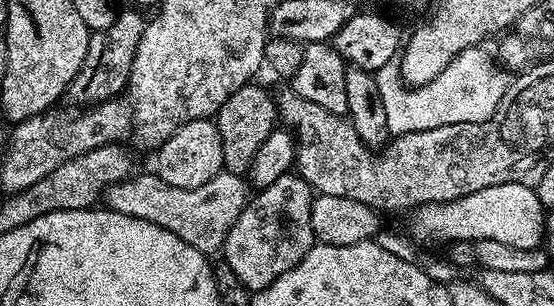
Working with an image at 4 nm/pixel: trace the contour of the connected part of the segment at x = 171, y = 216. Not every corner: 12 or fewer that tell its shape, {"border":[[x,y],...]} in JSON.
{"border":[[225,169],[196,189],[135,173],[104,203],[200,252],[221,252],[246,208]]}

